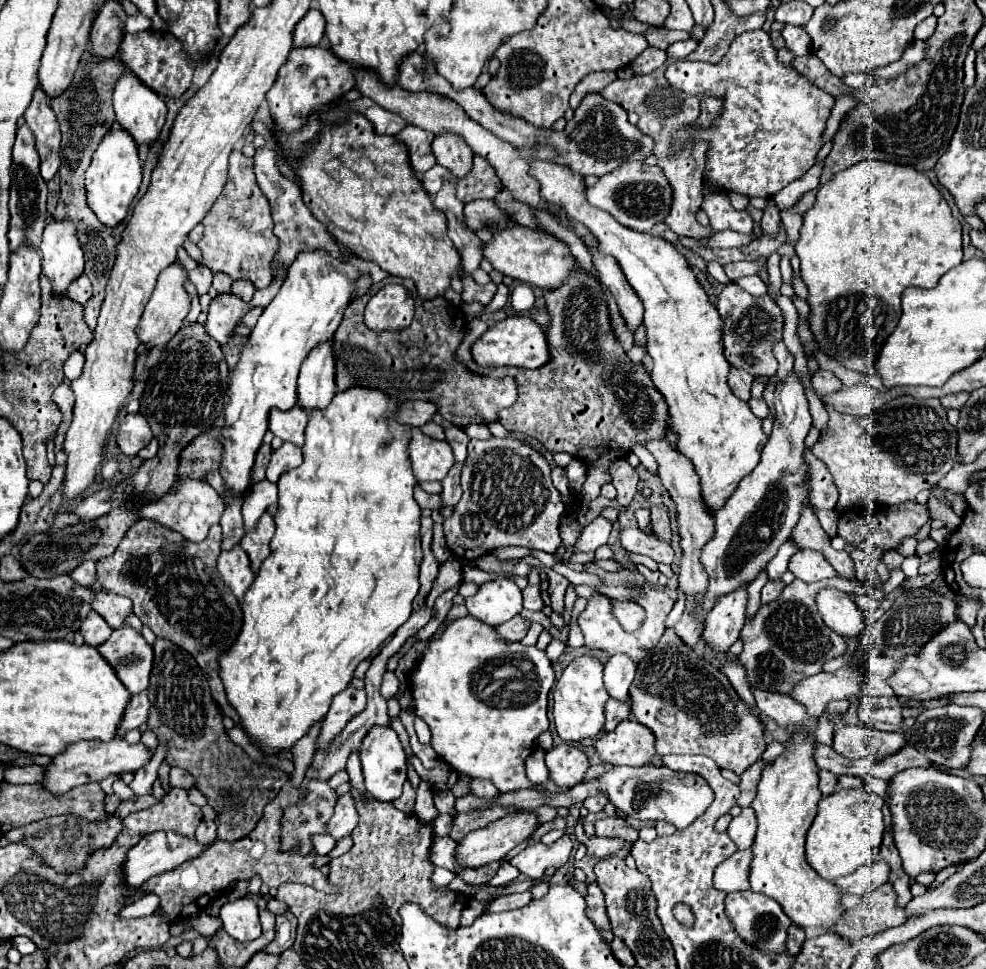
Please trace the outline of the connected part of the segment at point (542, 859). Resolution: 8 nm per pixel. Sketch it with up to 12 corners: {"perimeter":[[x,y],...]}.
{"perimeter":[[568,834],[550,846],[530,844],[514,856],[530,880],[540,880],[546,868],[564,866],[572,852]]}

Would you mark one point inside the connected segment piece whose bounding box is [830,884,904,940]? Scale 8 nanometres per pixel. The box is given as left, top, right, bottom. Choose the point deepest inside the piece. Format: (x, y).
(877, 911)

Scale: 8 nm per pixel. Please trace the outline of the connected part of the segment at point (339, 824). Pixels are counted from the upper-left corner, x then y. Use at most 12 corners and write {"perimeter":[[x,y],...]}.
{"perimeter":[[352,794],[338,798],[328,834],[336,840],[358,824]]}

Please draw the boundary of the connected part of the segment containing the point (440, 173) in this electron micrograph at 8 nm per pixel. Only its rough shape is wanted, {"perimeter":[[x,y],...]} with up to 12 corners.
{"perimeter":[[440,164],[418,176],[422,188],[430,196],[454,178]]}

